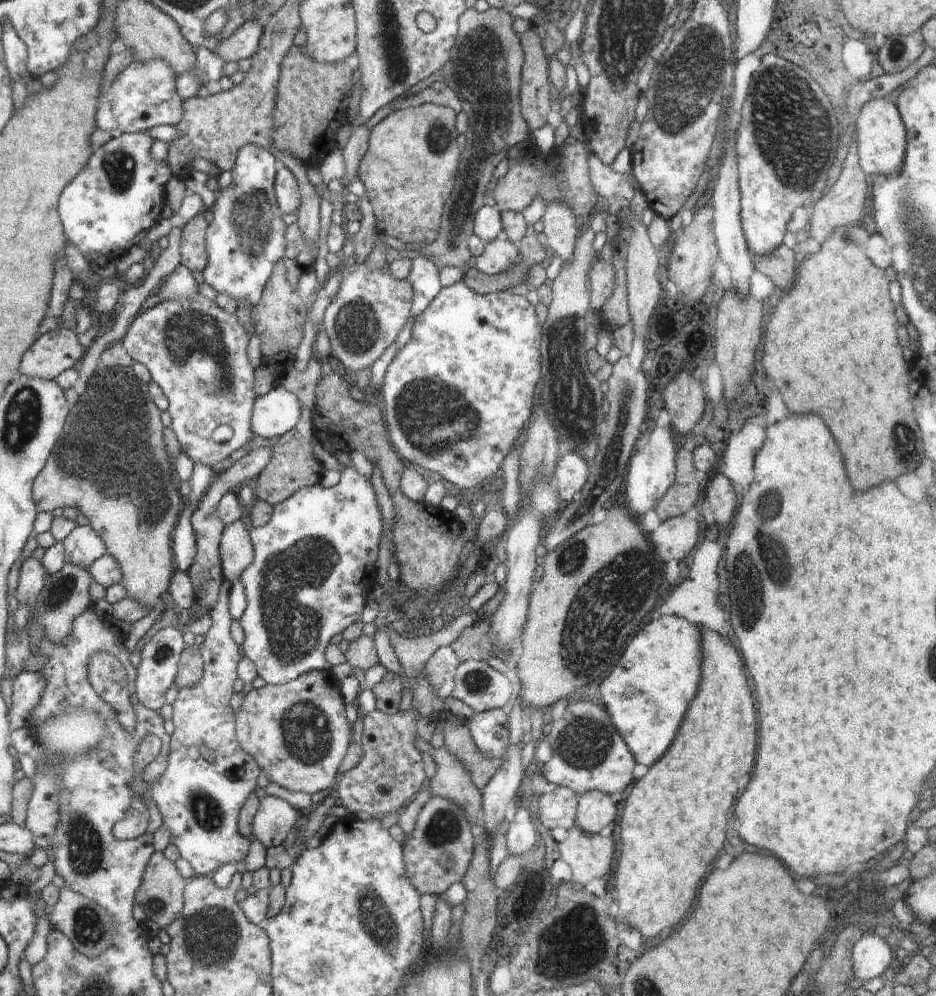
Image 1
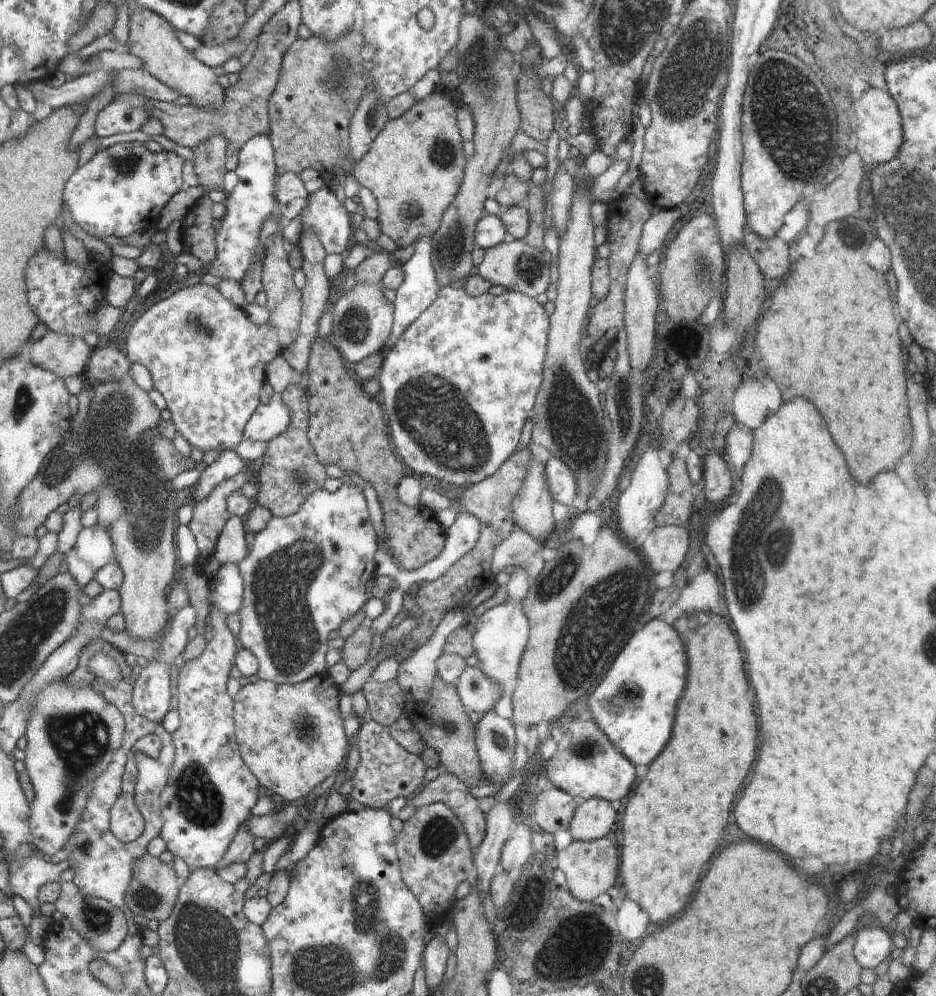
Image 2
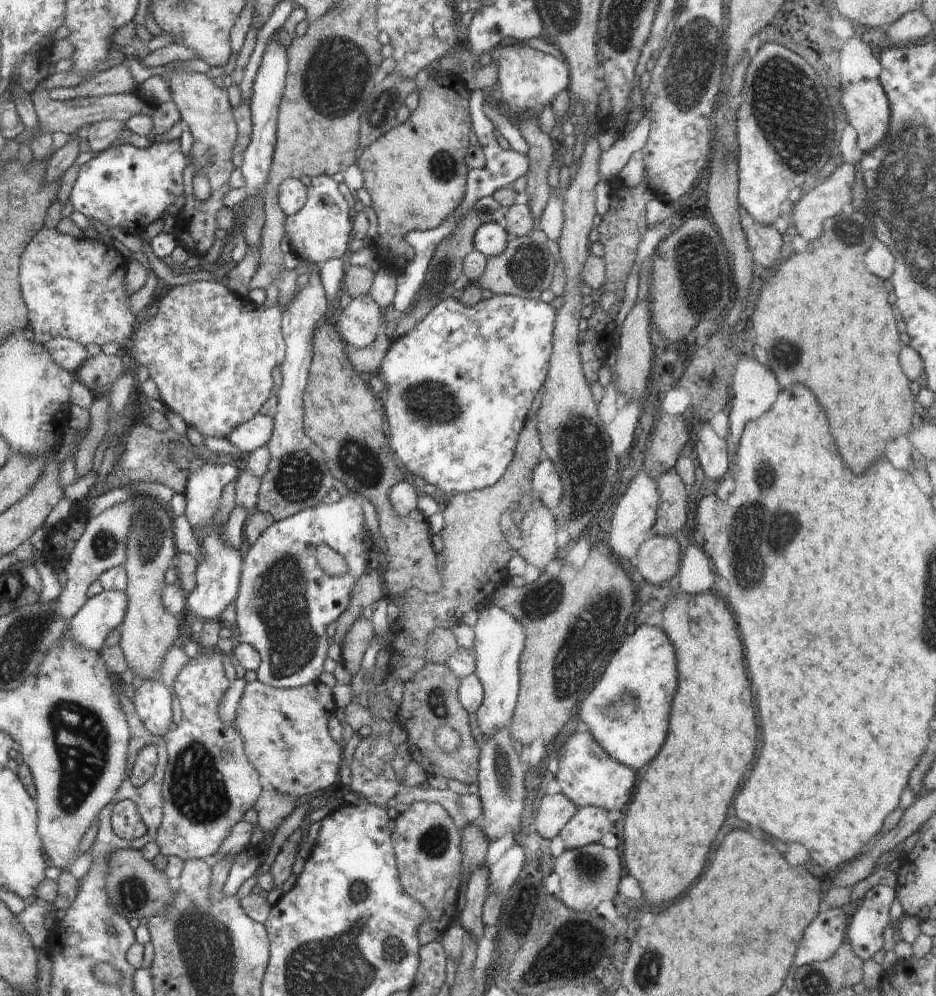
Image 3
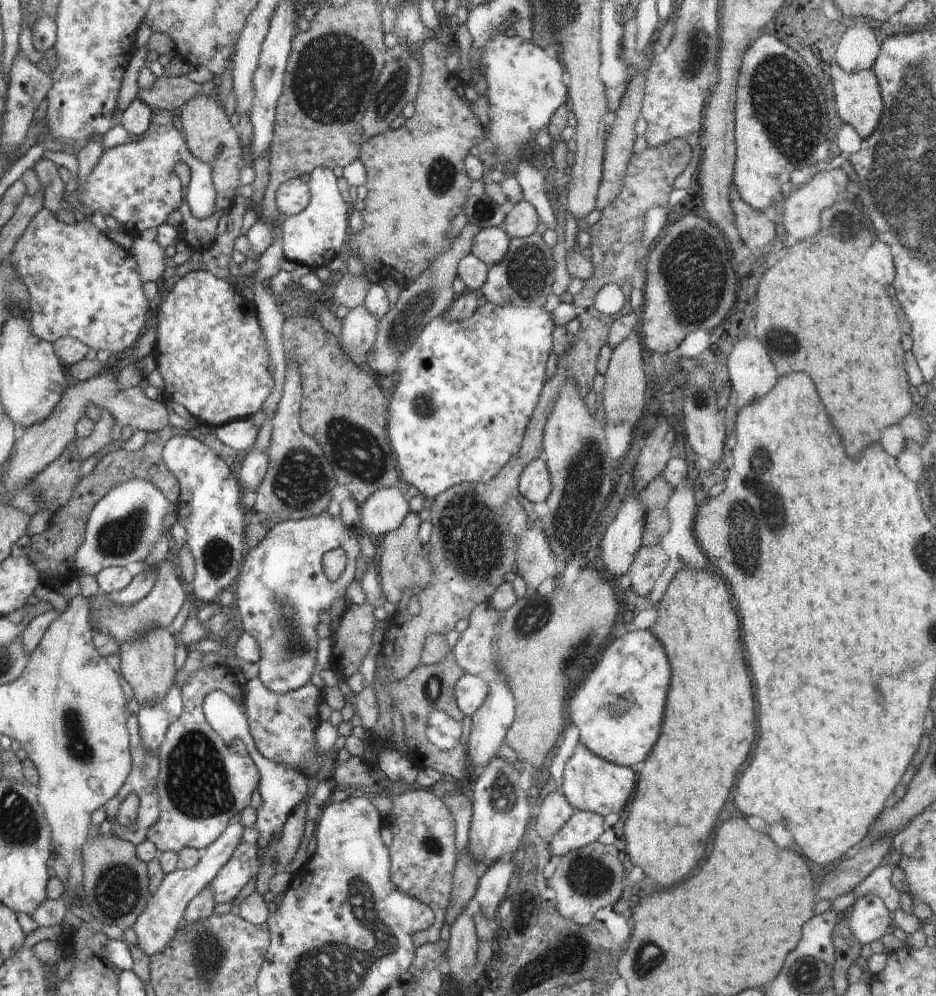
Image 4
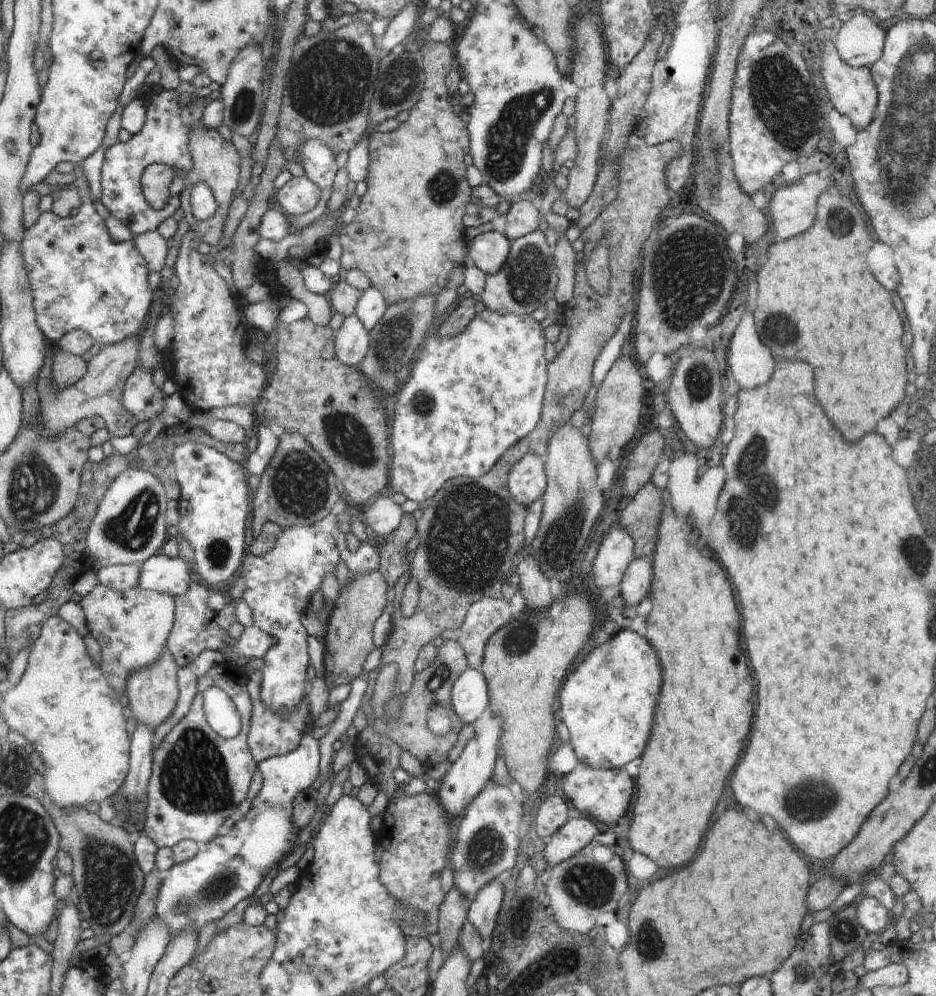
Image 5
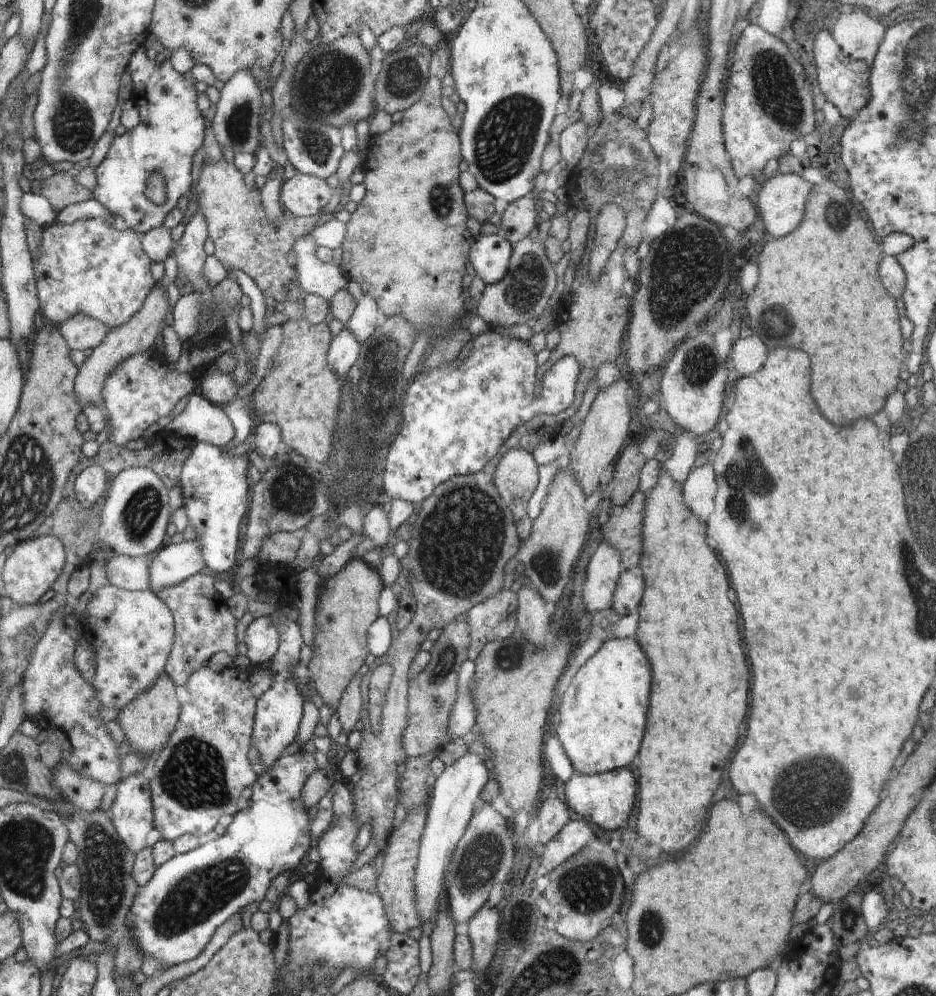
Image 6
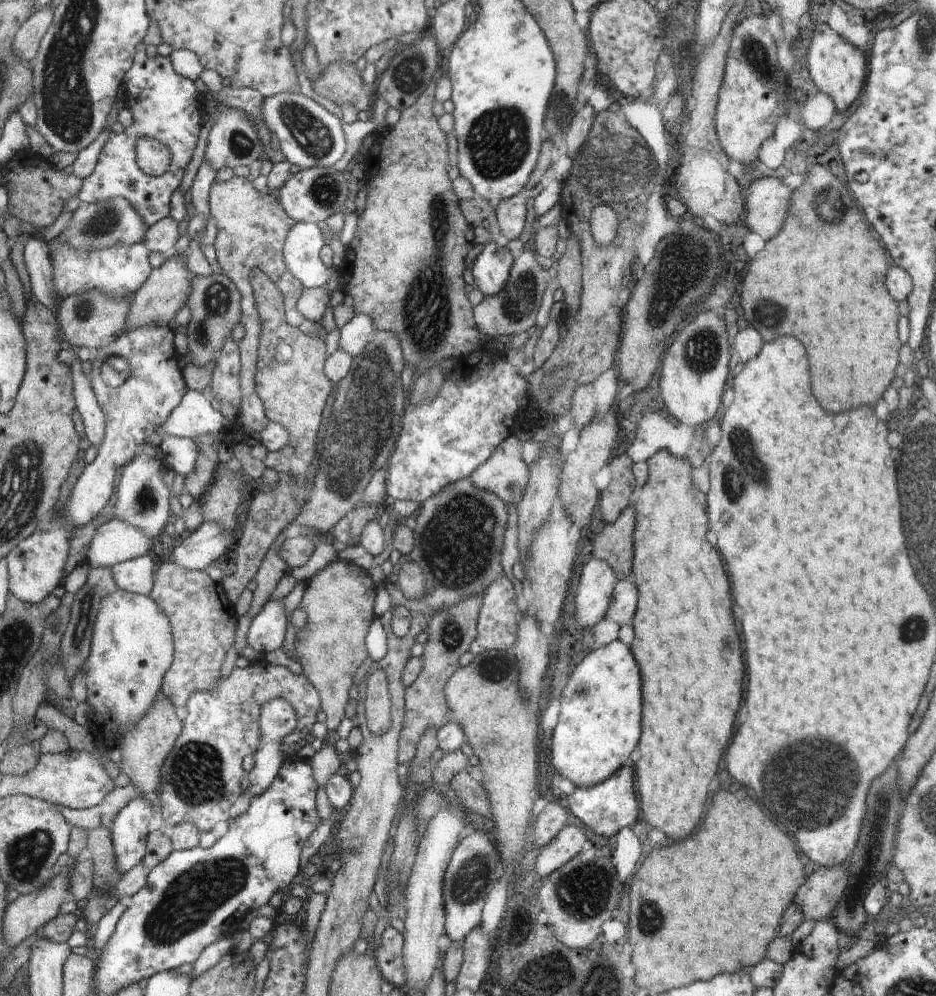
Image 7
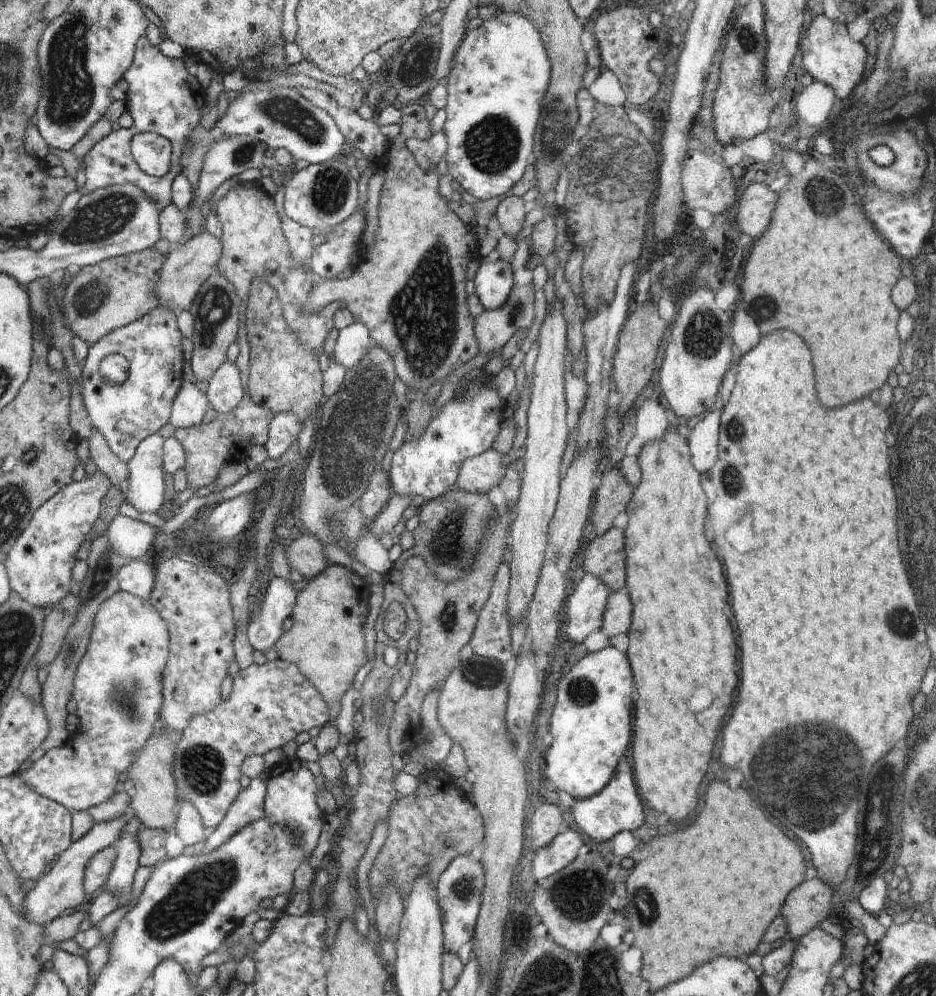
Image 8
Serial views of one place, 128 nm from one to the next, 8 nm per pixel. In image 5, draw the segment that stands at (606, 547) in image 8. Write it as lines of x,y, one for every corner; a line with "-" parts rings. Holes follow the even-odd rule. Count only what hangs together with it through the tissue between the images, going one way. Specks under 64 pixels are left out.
649,480
632,497
613,523
626,528
634,540
634,558
651,558
658,540
658,520
662,514
662,490

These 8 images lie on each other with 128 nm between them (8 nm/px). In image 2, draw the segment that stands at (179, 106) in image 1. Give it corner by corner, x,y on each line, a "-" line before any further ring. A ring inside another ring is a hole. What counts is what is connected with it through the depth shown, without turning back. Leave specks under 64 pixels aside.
119,94
118,100
100,109
95,122
95,136
105,138
140,130
140,126
150,118
146,102
149,99
142,94

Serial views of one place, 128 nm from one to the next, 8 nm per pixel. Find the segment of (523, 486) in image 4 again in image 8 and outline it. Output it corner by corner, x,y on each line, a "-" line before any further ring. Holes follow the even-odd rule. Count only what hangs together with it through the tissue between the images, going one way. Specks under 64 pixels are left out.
488,449
464,460
458,470
454,488
462,492
489,493
492,488
499,486
504,476
502,457
498,450

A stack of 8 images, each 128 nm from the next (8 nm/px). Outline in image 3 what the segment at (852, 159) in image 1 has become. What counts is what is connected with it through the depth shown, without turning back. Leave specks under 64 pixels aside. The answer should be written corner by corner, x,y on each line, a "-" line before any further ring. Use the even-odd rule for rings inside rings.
842,164
820,186
808,192
790,213
791,226
799,236
812,242
822,236
824,220
842,212
842,206
852,202
852,184
856,180
856,166

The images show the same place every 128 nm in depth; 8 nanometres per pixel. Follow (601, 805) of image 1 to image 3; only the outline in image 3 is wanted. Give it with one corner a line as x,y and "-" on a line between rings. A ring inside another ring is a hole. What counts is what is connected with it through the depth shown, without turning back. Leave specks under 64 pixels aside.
585,806
577,809
558,836
566,849
577,849
600,842
602,836
611,831
614,832
614,827
607,810

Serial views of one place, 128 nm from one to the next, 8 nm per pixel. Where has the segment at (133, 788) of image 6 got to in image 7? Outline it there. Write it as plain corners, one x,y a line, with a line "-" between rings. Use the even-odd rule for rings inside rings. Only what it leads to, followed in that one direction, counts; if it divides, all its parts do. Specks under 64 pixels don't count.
140,794
118,812
111,826
116,868
120,874
138,866
144,854
150,833
150,819
157,808

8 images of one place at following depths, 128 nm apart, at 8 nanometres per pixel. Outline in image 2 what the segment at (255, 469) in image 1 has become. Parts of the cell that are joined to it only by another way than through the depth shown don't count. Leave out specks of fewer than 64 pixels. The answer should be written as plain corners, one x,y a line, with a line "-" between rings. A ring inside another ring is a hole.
251,464
249,467
244,467
244,470
234,478
228,478
217,484
208,498
193,505
193,515
187,525
194,534
200,556
211,557
206,567
199,566
199,569
207,576
207,582
210,582
209,574
215,565
213,554
218,536
226,521
231,517
227,506
228,496
236,490
246,488
253,476
255,476
255,470

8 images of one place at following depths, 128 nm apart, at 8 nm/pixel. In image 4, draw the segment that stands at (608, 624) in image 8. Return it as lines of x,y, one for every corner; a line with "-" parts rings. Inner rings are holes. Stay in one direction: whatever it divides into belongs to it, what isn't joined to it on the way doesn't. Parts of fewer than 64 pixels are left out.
641,546
632,561
629,575
630,587
641,597
648,596
654,582
658,580
663,570
668,568
668,555
656,546

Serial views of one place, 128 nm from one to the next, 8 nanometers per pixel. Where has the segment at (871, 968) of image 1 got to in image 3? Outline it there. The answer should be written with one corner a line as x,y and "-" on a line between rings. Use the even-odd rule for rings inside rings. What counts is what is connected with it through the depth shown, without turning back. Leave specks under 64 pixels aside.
882,884
873,886
866,892
860,908
848,918
846,940
863,961
882,950
884,930
895,924
889,913
896,898
895,889

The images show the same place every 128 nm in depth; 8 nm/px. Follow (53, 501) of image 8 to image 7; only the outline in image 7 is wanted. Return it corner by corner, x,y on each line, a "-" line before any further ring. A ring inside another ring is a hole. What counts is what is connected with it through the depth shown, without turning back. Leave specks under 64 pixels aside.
146,324
146,326
134,328
130,332
128,330
122,331
110,344
93,351
90,360
89,379
94,396
96,396
105,418
105,433
102,444
98,447
96,458
83,468
82,474
77,478
66,507
60,511
54,509
46,522
40,522
30,536
22,540
16,548
13,548
7,554
9,590
16,598
26,603
38,604
46,597
50,597
52,591
62,585
70,550
70,530
74,526
86,526
94,520
94,517
100,515
100,511
108,504
108,500
114,492
114,476
118,464
129,463
140,451
144,440
155,432
157,426
164,426
170,413
180,404
187,388
183,372
179,366
182,356
175,350
174,337
175,330
170,324
-
110,356
122,356
130,364
130,377
117,388
110,388
110,386
104,384
100,377
100,367
105,359
110,358

